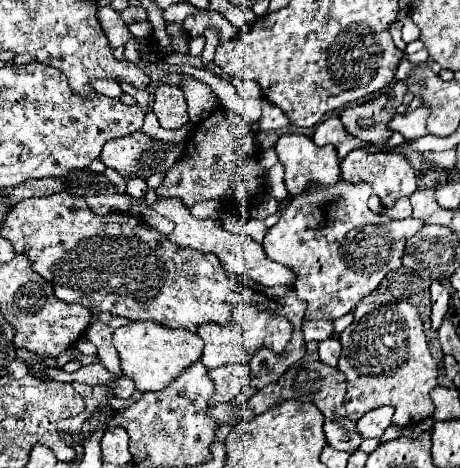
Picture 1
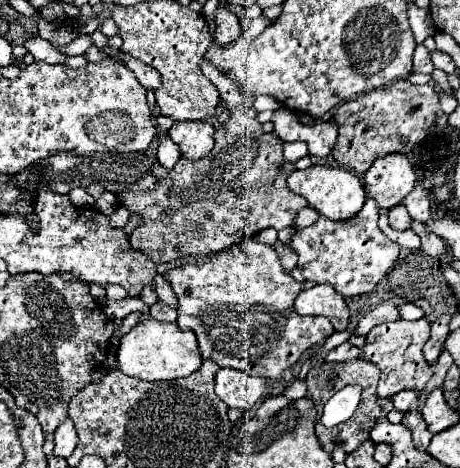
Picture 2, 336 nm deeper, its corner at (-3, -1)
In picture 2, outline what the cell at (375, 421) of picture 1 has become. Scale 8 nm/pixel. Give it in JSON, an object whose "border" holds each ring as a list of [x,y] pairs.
{"border":[[[400,391],[392,397],[392,403],[394,403],[394,409],[396,411],[414,411],[418,409],[418,393],[408,393],[408,391]]]}

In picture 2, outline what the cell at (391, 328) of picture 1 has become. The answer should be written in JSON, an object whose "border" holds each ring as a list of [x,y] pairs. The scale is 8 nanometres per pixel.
{"border":[[[422,317],[416,321],[388,321],[376,325],[368,335],[366,343],[362,345],[362,359],[374,363],[380,369],[378,381],[378,397],[386,399],[398,391],[422,391],[428,379],[434,375],[434,365],[424,359],[422,347],[430,337],[430,323]]]}

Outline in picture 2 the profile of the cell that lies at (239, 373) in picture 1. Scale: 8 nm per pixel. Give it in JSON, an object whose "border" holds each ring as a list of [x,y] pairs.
{"border":[[[218,369],[216,395],[228,405],[240,411],[248,411],[262,397],[266,387],[264,377],[254,377],[238,369]]]}

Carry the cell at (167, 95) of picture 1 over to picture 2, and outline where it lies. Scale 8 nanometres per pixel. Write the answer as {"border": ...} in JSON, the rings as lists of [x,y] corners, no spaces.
{"border":[[[186,121],[174,123],[170,127],[172,141],[180,147],[182,155],[188,159],[202,159],[214,147],[214,125],[208,121]]]}

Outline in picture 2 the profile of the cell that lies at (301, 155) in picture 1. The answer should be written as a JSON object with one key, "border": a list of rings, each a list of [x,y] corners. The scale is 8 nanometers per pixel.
{"border":[[[312,165],[304,171],[294,171],[288,177],[288,189],[296,195],[302,195],[312,209],[316,209],[320,215],[326,215],[328,219],[342,221],[348,217],[354,217],[366,201],[364,187],[360,179],[354,175],[354,171],[344,167],[326,167],[326,165]]]}

